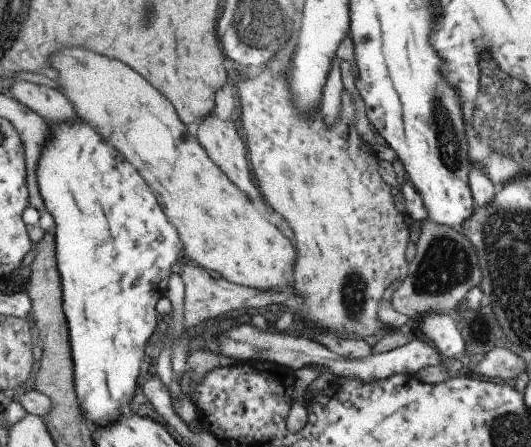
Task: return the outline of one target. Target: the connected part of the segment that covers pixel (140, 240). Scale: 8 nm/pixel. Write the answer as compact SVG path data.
M49 122L49 138L45 146L41 148L37 166L34 174L37 189L46 210L53 218L55 224L55 234L53 234L53 244L55 248L56 265L59 268L59 278L61 278L61 290L63 290L63 312L67 318L69 326L69 344L71 344L71 360L73 360L73 386L75 386L75 396L77 404L81 408L81 414L85 420L89 420L97 429L99 426L109 426L119 420L122 413L128 412L129 402L134 396L135 380L139 374L146 373L141 364L145 360L143 346L149 338L153 328L155 328L155 304L159 297L162 297L167 290L167 280L171 275L171 267L175 262L182 260L183 244L179 240L177 230L169 224L165 214L161 210L155 196L149 186L145 186L145 181L136 170L133 170L117 152L101 142L101 138L85 124L85 122Z

